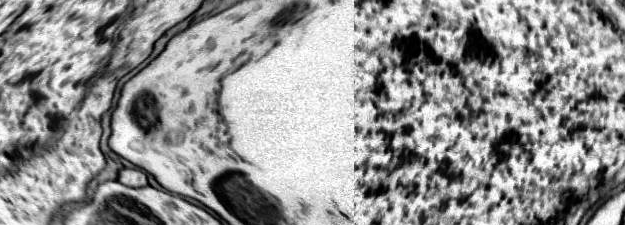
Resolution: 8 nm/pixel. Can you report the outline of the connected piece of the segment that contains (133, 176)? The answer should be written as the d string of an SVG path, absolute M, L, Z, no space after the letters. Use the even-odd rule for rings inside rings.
M122 168L118 172L118 182L126 184L126 186L148 186L146 172L136 170L136 168Z

